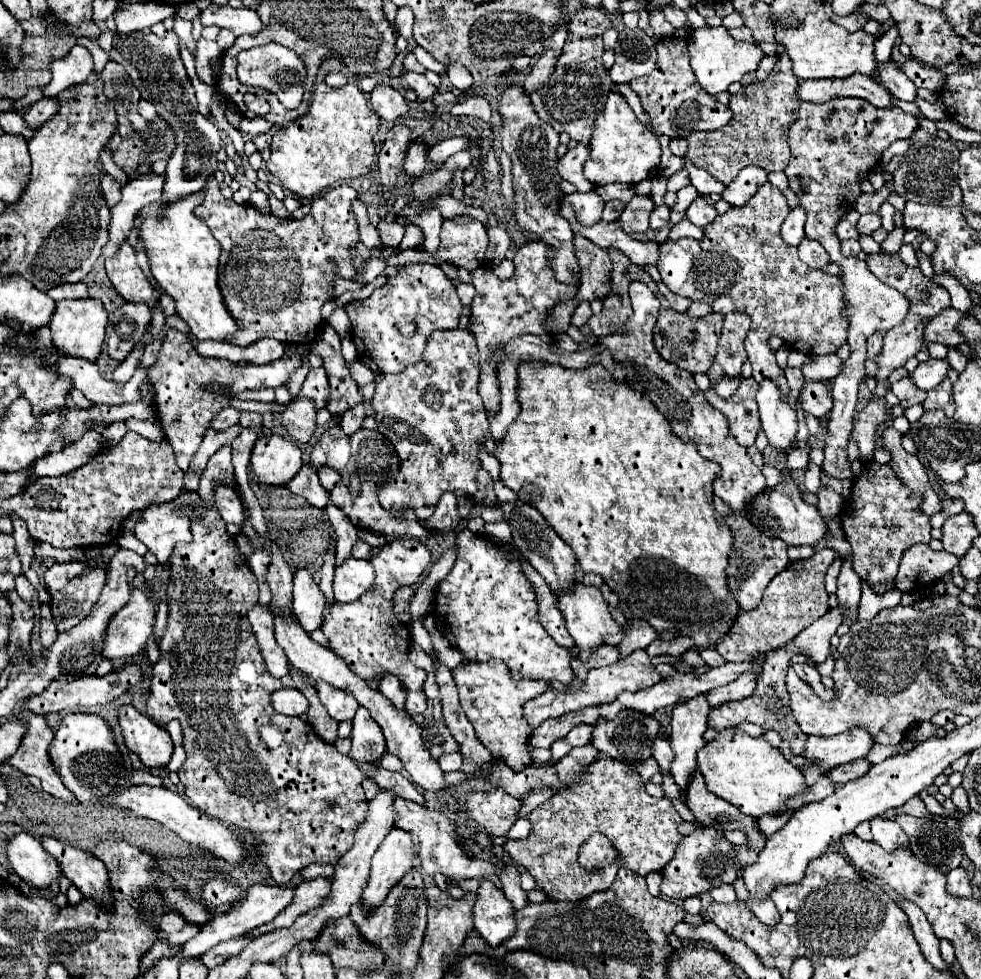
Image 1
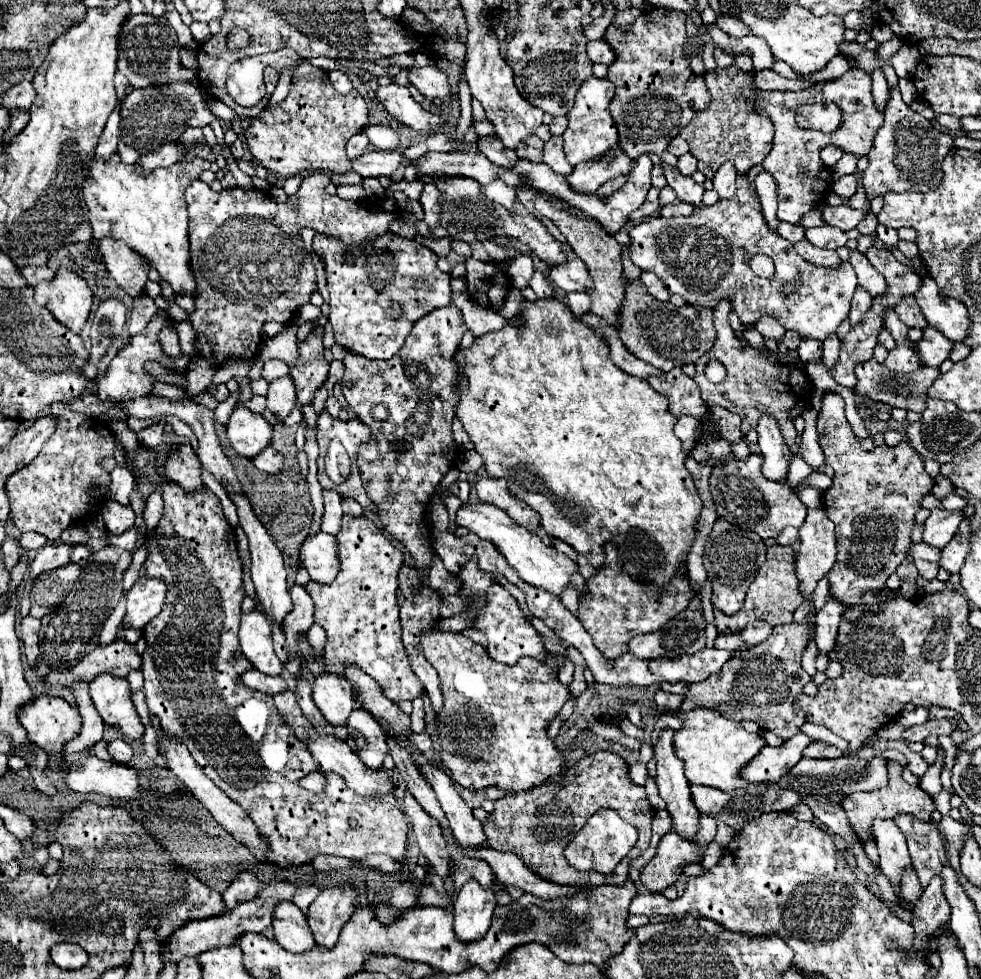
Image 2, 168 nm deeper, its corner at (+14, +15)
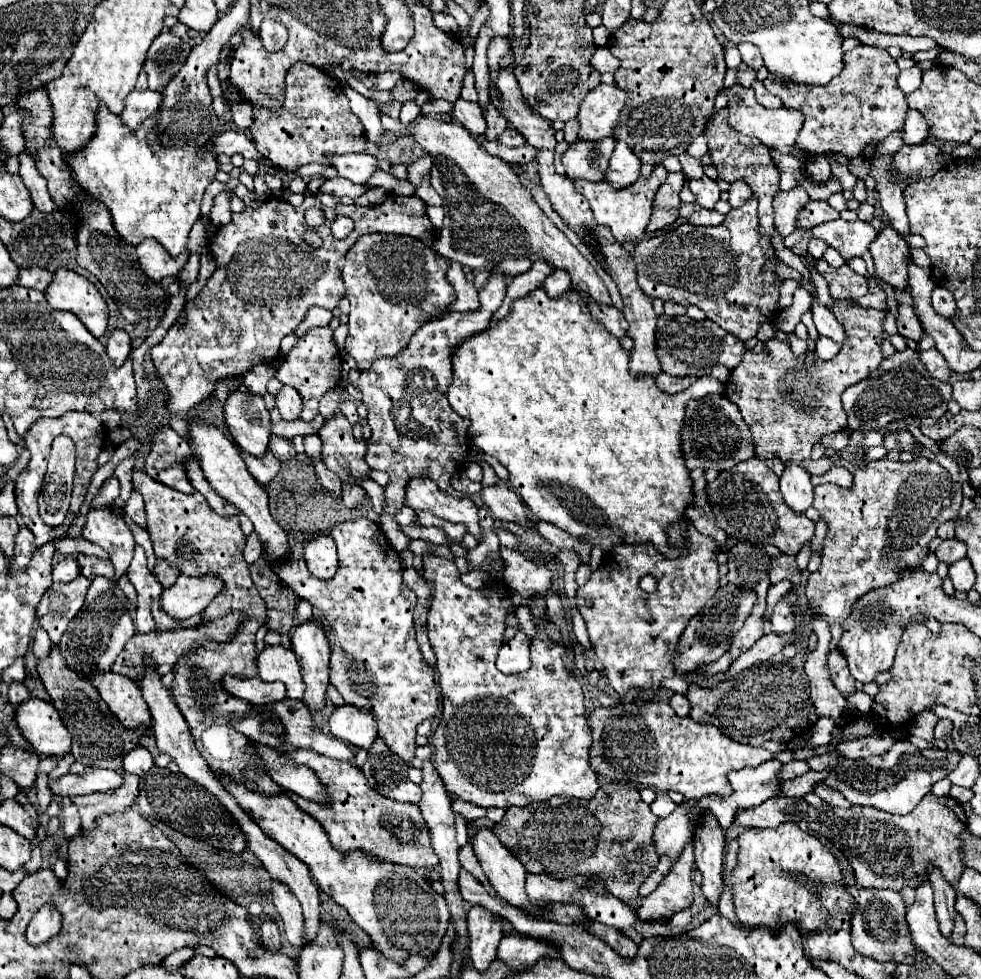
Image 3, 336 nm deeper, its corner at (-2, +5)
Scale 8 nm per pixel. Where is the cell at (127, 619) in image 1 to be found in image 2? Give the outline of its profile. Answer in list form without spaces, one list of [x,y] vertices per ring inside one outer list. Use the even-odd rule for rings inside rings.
[[[142,576],[128,592],[128,610],[122,626],[128,624],[138,630],[144,628],[154,616],[160,614],[166,600],[166,590],[168,586],[164,580]]]

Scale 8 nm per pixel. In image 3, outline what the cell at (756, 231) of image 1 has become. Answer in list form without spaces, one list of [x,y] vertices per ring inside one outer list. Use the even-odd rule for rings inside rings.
[[[752,196],[744,206],[730,210],[726,214],[726,220],[718,226],[692,226],[684,222],[676,230],[666,230],[658,236],[640,240],[632,252],[632,258],[638,268],[638,284],[648,296],[674,300],[684,306],[694,304],[704,310],[706,318],[736,334],[740,340],[756,336],[758,326],[764,322],[772,322],[780,312],[778,298],[784,280],[776,274],[778,256],[774,254],[772,240],[768,240],[760,232],[756,196]]]

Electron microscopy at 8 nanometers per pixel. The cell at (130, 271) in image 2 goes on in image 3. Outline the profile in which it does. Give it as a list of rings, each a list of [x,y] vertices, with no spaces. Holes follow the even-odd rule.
[[[144,240],[142,244],[136,246],[136,254],[138,254],[138,262],[140,262],[140,268],[142,272],[154,280],[154,282],[160,282],[162,278],[166,276],[174,276],[178,274],[184,264],[188,262],[188,254],[186,256],[180,256],[180,258],[172,258],[164,248],[158,246],[158,242],[152,242],[152,240]]]

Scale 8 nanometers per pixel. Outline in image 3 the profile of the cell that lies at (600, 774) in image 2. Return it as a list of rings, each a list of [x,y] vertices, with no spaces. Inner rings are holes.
[[[608,782],[600,786],[590,800],[554,796],[546,802],[510,806],[502,822],[494,826],[494,834],[512,854],[516,854],[528,872],[548,874],[556,880],[574,878],[578,874],[588,878],[594,876],[610,894],[622,902],[630,902],[638,898],[644,878],[658,864],[660,856],[652,840],[658,820],[660,818],[642,802],[634,786],[626,782]],[[637,848],[646,852],[644,878],[626,878],[623,866],[634,859]]]

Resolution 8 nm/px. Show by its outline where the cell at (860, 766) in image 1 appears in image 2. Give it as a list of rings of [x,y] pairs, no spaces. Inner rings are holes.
[[[816,740],[816,742],[810,742],[802,754],[808,758],[838,758],[842,752],[830,744],[826,744],[826,742]]]

